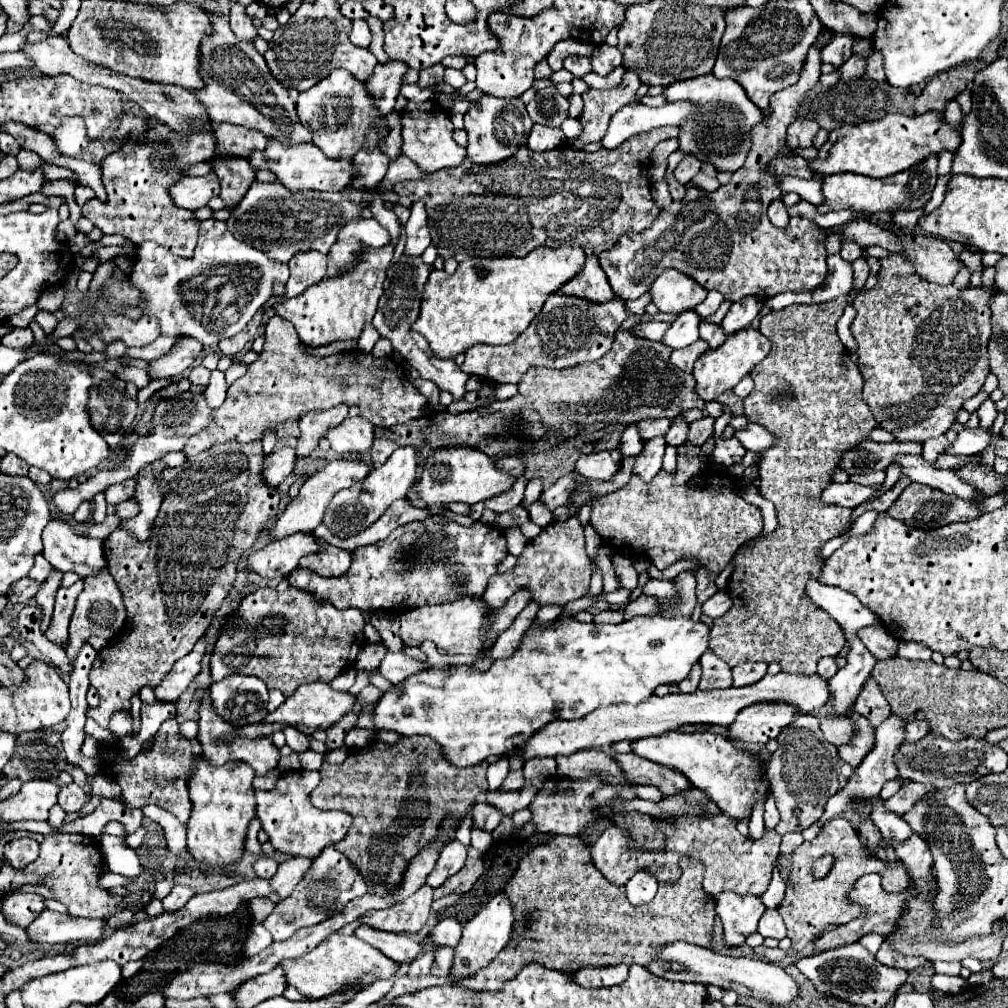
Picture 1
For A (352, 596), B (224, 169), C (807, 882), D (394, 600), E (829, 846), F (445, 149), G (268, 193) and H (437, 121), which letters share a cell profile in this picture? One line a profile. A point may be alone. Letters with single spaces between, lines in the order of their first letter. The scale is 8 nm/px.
A D
B
C E
F H
G

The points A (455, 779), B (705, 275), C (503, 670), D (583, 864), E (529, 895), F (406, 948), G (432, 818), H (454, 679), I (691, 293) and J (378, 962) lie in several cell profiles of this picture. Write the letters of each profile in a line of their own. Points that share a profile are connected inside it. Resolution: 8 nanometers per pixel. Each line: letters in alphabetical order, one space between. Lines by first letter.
A G
B
C H
D E
F
I
J

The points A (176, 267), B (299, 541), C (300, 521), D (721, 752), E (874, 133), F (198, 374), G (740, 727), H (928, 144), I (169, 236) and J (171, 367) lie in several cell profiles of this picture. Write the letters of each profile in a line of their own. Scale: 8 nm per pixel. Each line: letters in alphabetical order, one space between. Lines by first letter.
A
B
C
D
E H
F
G
I
J

